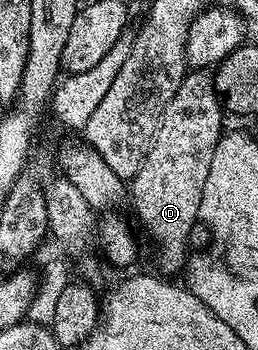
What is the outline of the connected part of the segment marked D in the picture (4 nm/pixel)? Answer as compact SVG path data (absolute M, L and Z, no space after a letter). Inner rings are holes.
M206 70L188 72L161 115L161 123L137 175L130 178L129 201L131 197L140 223L159 248L159 265L164 274L178 269L180 272L189 260L187 244L199 221L201 195L205 179L209 179L213 151L217 151L217 143L225 132L223 117L223 103L210 74Z

